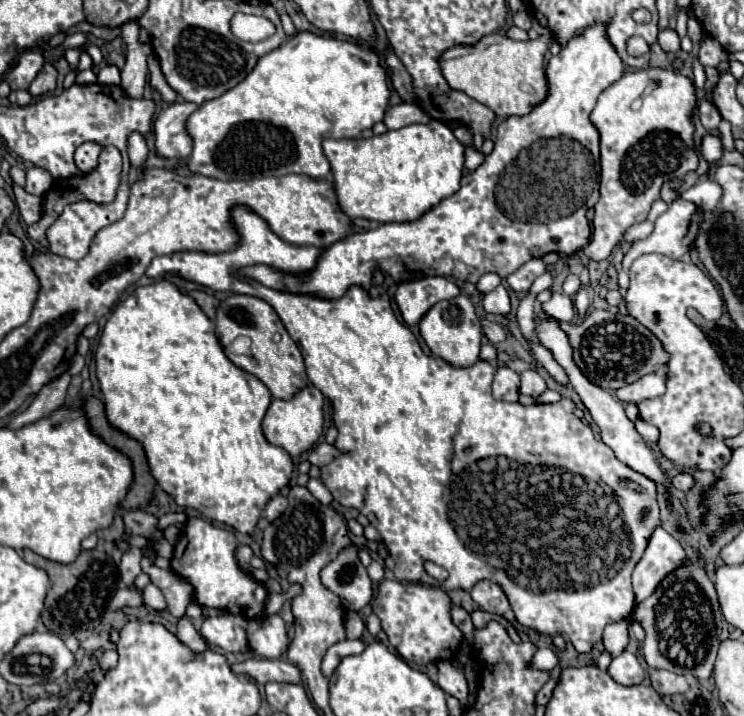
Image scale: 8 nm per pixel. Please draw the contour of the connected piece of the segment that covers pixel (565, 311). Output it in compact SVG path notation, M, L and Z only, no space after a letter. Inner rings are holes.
M553 293L549 301L541 303L541 311L545 311L547 315L551 315L557 321L571 321L575 315L571 297L567 297L563 293Z

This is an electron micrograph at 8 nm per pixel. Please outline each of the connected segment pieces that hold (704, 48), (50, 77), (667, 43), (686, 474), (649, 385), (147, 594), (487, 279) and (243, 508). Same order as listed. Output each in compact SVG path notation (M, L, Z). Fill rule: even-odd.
M707 37L707 39L699 45L697 57L699 57L699 63L701 63L703 67L717 67L721 61L727 59L727 51L719 45L719 41L715 41L713 37Z
M45 63L45 67L41 69L41 73L35 77L35 81L29 87L29 93L33 97L41 97L49 91L53 91L57 87L57 69L51 63Z
M665 29L665 31L659 33L659 45L661 45L661 49L665 53L675 53L675 51L681 49L679 37L677 37L677 33L673 29Z
M681 471L681 473L677 473L677 475L671 479L671 483L673 483L673 487L677 487L679 491L687 493L689 489L695 487L695 477L693 477L691 471Z
M649 373L649 375L641 377L639 381L615 391L615 395L627 403L641 403L645 399L655 399L663 393L665 393L665 375L663 373Z
M147 585L147 587L145 587L143 599L145 599L145 605L147 605L149 609L153 609L153 611L165 611L165 609L167 609L167 601L165 601L161 589L155 587L155 585Z
M487 273L487 275L483 275L479 281L477 281L477 291L481 291L481 293L489 293L489 291L493 291L497 285L501 283L501 277L497 275L497 273Z
M157 281L153 285L147 287L137 287L133 295L129 295L123 303L119 303L115 307L115 311L111 313L111 317L107 319L101 339L99 339L99 347L95 353L95 363L97 363L97 379L101 383L101 391L103 391L103 399L105 399L105 411L107 411L107 419L109 423L113 423L113 427L117 427L121 433L129 435L131 439L137 439L147 455L147 463L151 469L151 475L155 477L157 485L175 499L177 505L181 507L193 507L197 509L201 515L205 515L211 521L219 521L223 525L233 527L239 533L253 533L265 503L269 499L273 499L273 495L277 495L281 491L281 487L285 487L293 475L293 459L291 455L275 445L269 445L269 441L263 437L261 431L261 421L263 415L271 403L271 393L269 389L251 373L235 367L223 353L223 347L219 343L219 339L215 337L215 325L213 321L209 321L209 317L199 309L199 305L187 297L181 295L181 291L169 283L169 281Z

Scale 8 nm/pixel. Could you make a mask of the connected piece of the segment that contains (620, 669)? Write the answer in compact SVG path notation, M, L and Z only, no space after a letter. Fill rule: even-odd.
M623 651L621 655L613 657L609 665L609 675L621 685L639 685L645 677L645 671L633 653Z

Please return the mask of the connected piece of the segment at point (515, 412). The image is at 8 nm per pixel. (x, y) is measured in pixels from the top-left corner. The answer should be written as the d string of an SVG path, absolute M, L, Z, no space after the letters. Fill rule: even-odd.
M235 207L233 209L233 223L241 235L241 243L237 249L227 251L227 253L197 253L197 251L183 251L183 253L171 253L171 255L163 255L163 257L155 257L147 269L147 277L157 279L163 273L171 273L177 277L183 277L187 281L205 285L213 291L233 291L233 293L245 293L245 295L253 295L259 297L263 301L267 301L277 315L281 317L285 329L289 331L291 339L299 345L306 367L306 374L309 381L331 401L333 405L333 423L339 429L339 437L335 441L335 447L341 451L341 455L337 459L333 459L329 465L325 465L321 469L321 479L325 481L327 489L333 493L335 501L339 501L345 507L355 507L359 509L369 521L371 525L381 533L383 543L391 555L391 559L395 561L395 579L399 581L417 581L417 583L425 583L431 587L441 587L445 591L453 591L453 589L465 589L469 591L477 581L493 581L497 585L501 585L501 589L505 591L511 609L515 613L515 619L529 629L535 629L539 633L545 635L565 635L573 647L577 649L577 653L589 653L593 649L595 643L601 641L603 629L609 623L621 621L625 617L631 615L631 609L635 605L635 595L633 595L633 587L631 587L631 571L637 565L637 561L641 559L649 535L653 533L653 529L659 525L659 507L657 507L657 485L649 479L645 479L645 475L639 475L637 471L625 467L621 461L617 461L617 457L613 455L613 451L599 439L595 439L593 431L589 425L585 425L577 415L575 409L577 405L571 399L561 399L557 403L549 403L549 405L521 405L521 403L505 403L505 401L495 401L491 397L491 381L493 381L493 373L495 369L487 363L487 361L477 361L471 367L453 367L449 363L445 363L443 359L435 359L435 357L427 357L417 341L417 337L399 321L395 321L393 309L391 309L391 301L385 293L381 293L377 299L371 299L367 291L363 291L361 287L351 287L341 299L319 299L313 295L293 295L293 293L285 293L285 291L275 291L269 287L263 287L261 283L253 283L251 279L241 277L237 271L241 267L247 265L271 265L271 267L279 267L281 271L309 271L315 267L317 257L323 249L315 249L315 247L297 247L291 243L285 243L283 239L279 239L269 227L267 223L255 215L253 211L249 211L247 207ZM623 479L633 481L635 485L641 487L641 491L633 491L623 487ZM445 483L449 483L449 493L445 495L443 501L443 489ZM425 561L433 561L441 567L447 569L449 577L445 581L435 581L433 577L429 577L423 569Z

